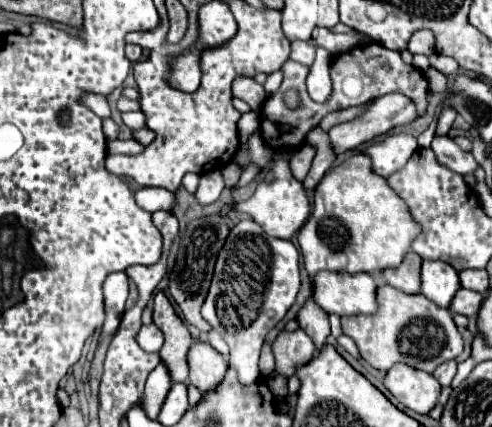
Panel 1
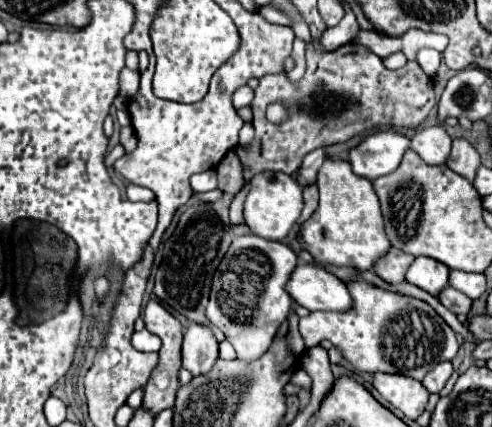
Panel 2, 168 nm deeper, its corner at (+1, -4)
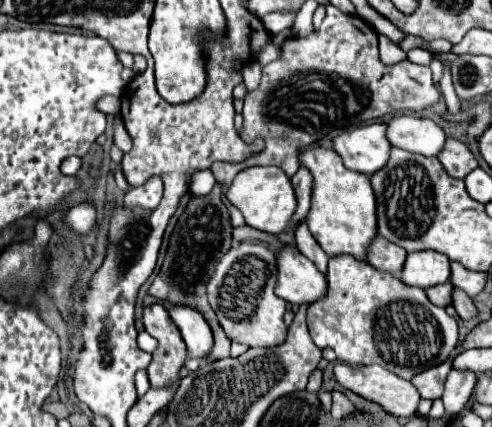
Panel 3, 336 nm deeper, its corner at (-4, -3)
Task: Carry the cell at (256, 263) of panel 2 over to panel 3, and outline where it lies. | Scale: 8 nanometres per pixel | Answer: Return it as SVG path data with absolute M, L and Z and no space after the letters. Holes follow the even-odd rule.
M234 244L222 256L222 260L218 260L214 274L208 280L208 302L232 342L240 342L252 348L276 346L286 340L286 302L274 294L276 274L276 254L262 244Z

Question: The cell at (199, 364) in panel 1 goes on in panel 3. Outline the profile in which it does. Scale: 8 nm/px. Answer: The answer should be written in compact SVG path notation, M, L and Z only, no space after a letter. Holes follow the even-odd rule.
M170 306L168 314L170 314L172 322L178 326L182 340L188 346L188 356L204 360L206 354L212 350L214 338L212 338L212 330L206 324L206 320L202 318L202 314L194 308L186 308L186 306Z

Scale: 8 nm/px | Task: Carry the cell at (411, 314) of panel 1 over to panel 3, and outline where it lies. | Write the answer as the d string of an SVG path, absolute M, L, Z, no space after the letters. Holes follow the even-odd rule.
M334 256L328 262L328 290L326 298L310 304L308 308L308 330L310 338L318 348L332 348L340 362L360 366L360 364L380 364L388 372L412 380L414 374L428 370L432 366L448 360L450 352L458 344L458 324L444 308L430 304L422 288L408 286L400 278L386 272L378 272L364 260L352 256Z

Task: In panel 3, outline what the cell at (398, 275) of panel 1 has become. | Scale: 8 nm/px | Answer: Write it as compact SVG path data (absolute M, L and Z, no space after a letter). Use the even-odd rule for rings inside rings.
M380 234L372 240L372 244L366 252L366 262L370 266L374 266L376 270L382 270L382 272L390 272L396 278L400 278L404 260L406 260L406 250L398 244L384 240Z

